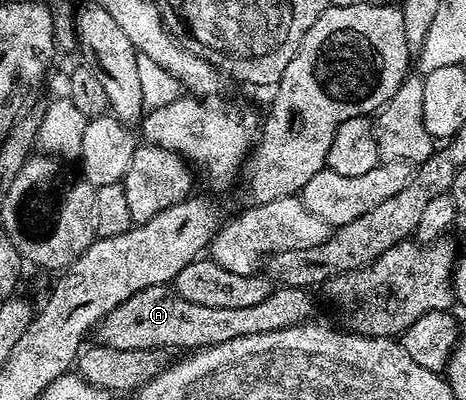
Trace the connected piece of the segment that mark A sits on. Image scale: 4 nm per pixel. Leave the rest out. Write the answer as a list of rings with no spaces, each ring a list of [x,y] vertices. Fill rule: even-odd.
[[[147,286],[139,294],[131,294],[127,302],[115,306],[95,329],[96,343],[115,350],[200,350],[231,342],[231,338],[247,338],[247,334],[267,334],[271,330],[287,330],[306,323],[313,312],[314,293],[307,288],[274,287],[273,293],[256,306],[198,306],[187,302],[172,287]]]

